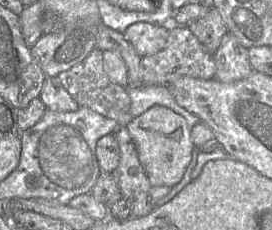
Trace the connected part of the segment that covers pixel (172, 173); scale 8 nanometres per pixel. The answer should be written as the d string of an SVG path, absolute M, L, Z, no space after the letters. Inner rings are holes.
M155 105L132 119L127 125L127 129L151 185L173 187L178 184L184 176L195 148L191 140L191 129L185 118L168 107Z

